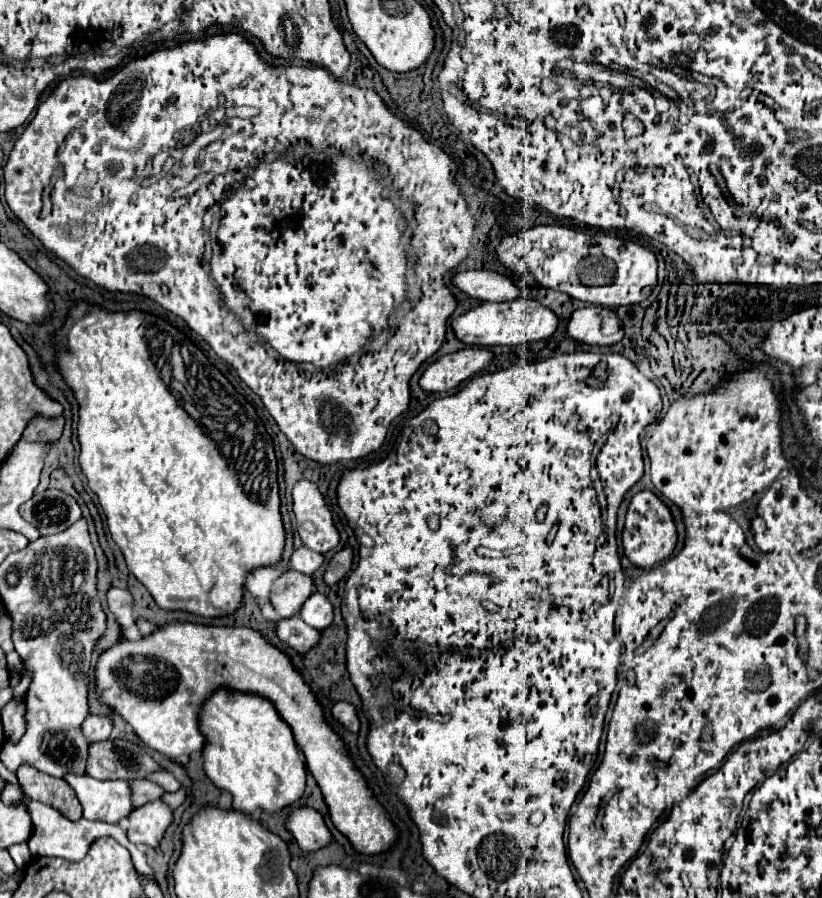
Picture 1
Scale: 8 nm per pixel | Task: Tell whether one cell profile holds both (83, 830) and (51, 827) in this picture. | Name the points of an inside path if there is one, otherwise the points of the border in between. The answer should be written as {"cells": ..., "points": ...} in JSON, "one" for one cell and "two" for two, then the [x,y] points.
{"cells":"one","points":[[67,832]]}

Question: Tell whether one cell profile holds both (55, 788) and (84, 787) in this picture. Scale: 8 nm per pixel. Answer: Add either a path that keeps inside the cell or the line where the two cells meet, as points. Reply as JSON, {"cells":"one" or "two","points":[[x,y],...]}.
{"cells":"two","points":[[64,778],[69,783],[69,786],[73,788],[75,794],[77,795],[77,798],[79,799],[83,818]]}

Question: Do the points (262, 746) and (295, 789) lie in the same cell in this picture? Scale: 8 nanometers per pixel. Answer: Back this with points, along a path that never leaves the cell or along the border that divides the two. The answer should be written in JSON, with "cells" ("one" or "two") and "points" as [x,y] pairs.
{"cells":"one","points":[[277,769]]}

